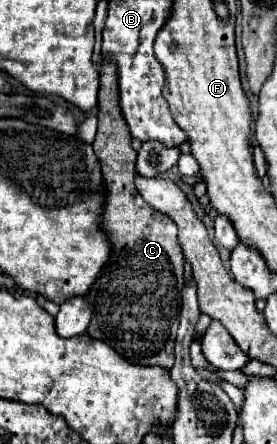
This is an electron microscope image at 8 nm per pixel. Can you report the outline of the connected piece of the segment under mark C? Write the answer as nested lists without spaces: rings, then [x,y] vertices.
[[[102,60],[98,134],[92,146],[106,184],[106,204],[100,220],[112,252],[94,286],[84,296],[94,310],[88,334],[106,342],[132,364],[162,366],[170,370],[174,364],[174,342],[182,308],[184,258],[178,244],[176,224],[166,214],[146,204],[134,186],[136,152],[130,142],[130,130],[126,130],[126,122],[122,122],[122,114],[118,110],[118,82],[114,64]]]

